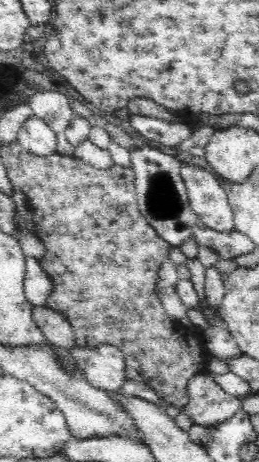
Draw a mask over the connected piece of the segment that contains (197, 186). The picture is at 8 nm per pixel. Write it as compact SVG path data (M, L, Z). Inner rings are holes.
M183 163L180 172L189 205L199 216L201 223L217 231L233 230L234 213L219 177L217 179L217 175L213 175L208 169L194 167L189 163Z

